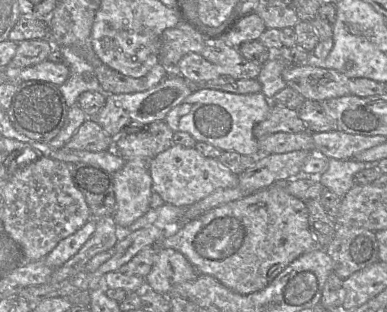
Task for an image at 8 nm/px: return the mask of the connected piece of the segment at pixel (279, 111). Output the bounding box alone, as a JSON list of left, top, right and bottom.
[253,106,306,140]

